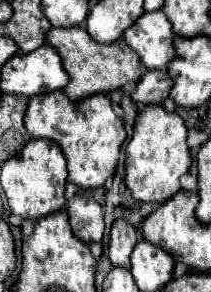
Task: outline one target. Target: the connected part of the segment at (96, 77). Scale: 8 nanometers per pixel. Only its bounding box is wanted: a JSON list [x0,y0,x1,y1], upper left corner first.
[46,26,142,100]

